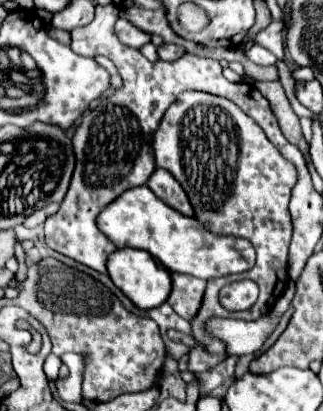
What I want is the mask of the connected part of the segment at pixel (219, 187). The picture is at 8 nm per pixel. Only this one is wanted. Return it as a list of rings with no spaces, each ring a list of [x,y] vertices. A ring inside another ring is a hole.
[[[186,91],[170,105],[154,135],[154,155],[156,165],[170,171],[184,187],[196,211],[194,217],[200,219],[202,225],[218,235],[244,237],[256,249],[256,267],[246,271],[244,279],[256,281],[260,289],[260,303],[248,311],[230,313],[218,305],[218,293],[226,283],[238,281],[242,275],[210,279],[204,303],[192,321],[195,342],[206,351],[220,355],[220,351],[226,351],[225,344],[208,335],[204,327],[206,321],[212,317],[256,321],[272,309],[288,283],[288,245],[292,237],[288,201],[296,183],[296,169],[280,157],[278,149],[266,139],[264,131],[238,105],[202,91]],[[214,201],[218,209],[212,209]]]

